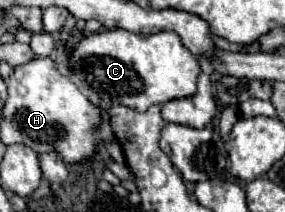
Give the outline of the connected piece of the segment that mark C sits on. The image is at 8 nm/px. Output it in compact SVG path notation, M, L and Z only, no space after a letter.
M110 29L84 37L70 55L70 79L90 101L106 103L108 97L110 103L136 111L146 111L150 105L162 105L178 97L192 97L198 73L202 73L198 59L170 31L138 35L126 29Z

